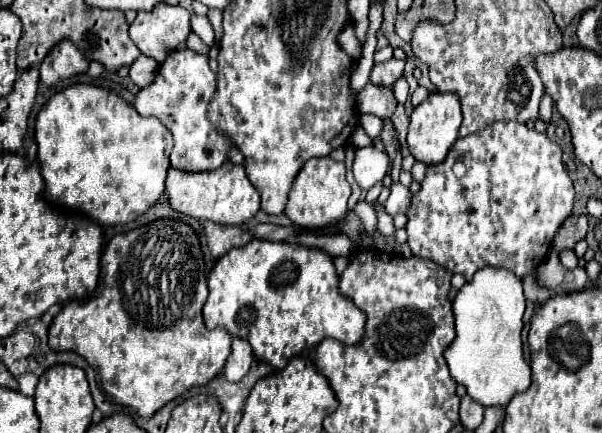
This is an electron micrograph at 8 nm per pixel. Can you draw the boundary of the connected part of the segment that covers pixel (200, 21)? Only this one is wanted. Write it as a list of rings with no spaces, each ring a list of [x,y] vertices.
[[[192,16],[192,28],[194,28],[194,32],[202,38],[202,42],[204,44],[208,44],[208,46],[214,46],[214,30],[212,30],[212,26],[210,26],[210,22],[208,22],[208,18],[206,16]]]

